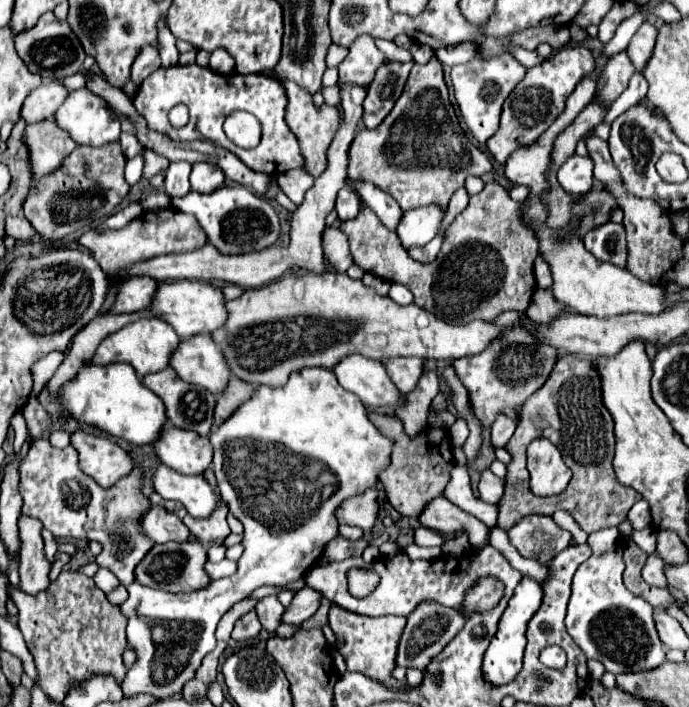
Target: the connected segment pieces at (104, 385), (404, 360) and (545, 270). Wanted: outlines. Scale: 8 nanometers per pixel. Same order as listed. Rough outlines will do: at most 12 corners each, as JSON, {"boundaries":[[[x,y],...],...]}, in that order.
{"boundaries":[[[85,365],[57,399],[79,423],[153,443],[163,401],[131,365]],[[395,357],[381,363],[405,394],[423,373],[423,359]],[[535,259],[535,277],[539,289],[551,287],[551,273],[547,263]]]}

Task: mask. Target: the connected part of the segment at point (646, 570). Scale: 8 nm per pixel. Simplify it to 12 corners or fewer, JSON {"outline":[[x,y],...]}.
{"outline":[[657,553],[649,555],[643,579],[655,587],[667,587],[665,563]]}

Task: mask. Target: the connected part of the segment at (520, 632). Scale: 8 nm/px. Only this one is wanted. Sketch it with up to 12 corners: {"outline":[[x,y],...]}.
{"outline":[[525,575],[491,639],[483,675],[505,685],[521,671],[525,627],[541,587]]}

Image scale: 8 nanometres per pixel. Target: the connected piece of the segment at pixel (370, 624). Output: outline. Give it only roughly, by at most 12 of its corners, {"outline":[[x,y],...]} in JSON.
{"outline":[[339,605],[329,627],[347,671],[391,689],[405,617],[365,617]]}

